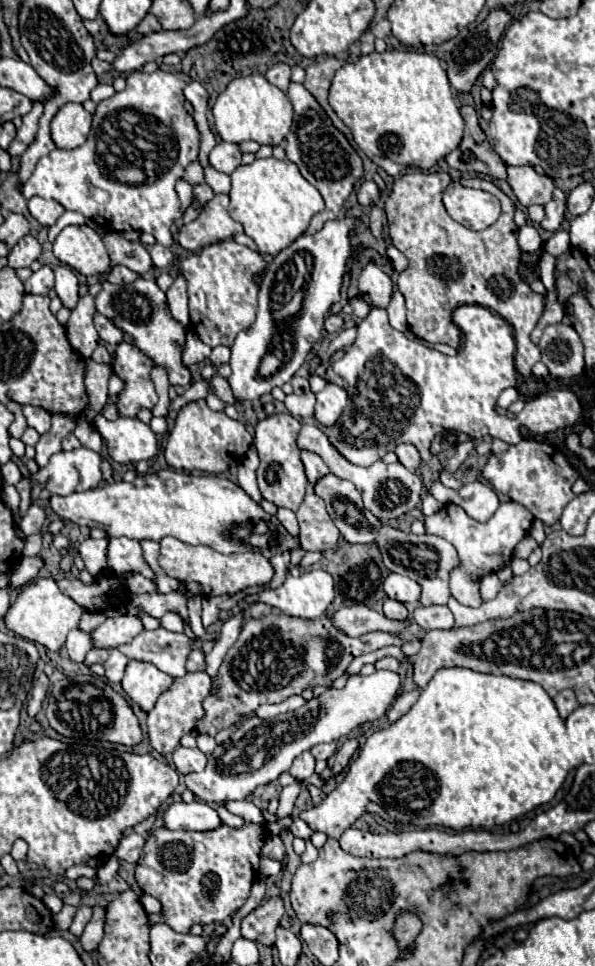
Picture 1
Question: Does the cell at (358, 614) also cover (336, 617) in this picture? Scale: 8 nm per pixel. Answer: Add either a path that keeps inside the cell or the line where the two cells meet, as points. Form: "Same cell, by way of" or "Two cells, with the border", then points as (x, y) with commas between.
Same cell, by way of (352, 611)

